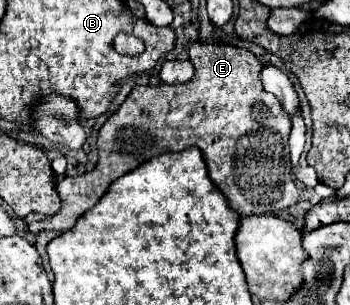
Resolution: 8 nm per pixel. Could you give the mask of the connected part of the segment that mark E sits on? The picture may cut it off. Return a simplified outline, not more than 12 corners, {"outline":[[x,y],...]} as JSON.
{"outline":[[189,45],[189,83],[133,87],[95,169],[31,233],[69,231],[117,177],[201,149],[241,215],[299,201],[291,119],[251,51]]}

